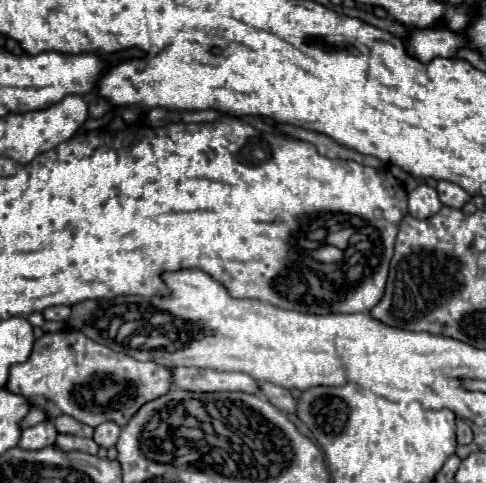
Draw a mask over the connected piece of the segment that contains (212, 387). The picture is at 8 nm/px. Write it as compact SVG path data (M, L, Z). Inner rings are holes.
M172 367L174 385L184 391L244 391L258 395L260 385L246 373L216 373L198 367Z

